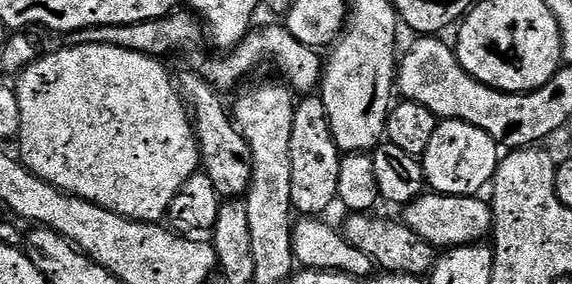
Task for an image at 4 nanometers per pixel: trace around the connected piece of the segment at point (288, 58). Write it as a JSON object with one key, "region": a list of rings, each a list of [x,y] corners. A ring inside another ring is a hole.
{"region":[[[273,26],[262,31],[257,29],[247,32],[244,38],[226,54],[210,61],[203,61],[197,67],[201,78],[209,83],[216,91],[224,92],[235,87],[245,75],[251,73],[261,62],[267,58],[275,59],[282,81],[297,94],[312,93],[319,84],[323,73],[323,60],[316,49],[305,46],[301,41],[295,40],[286,27]]]}

